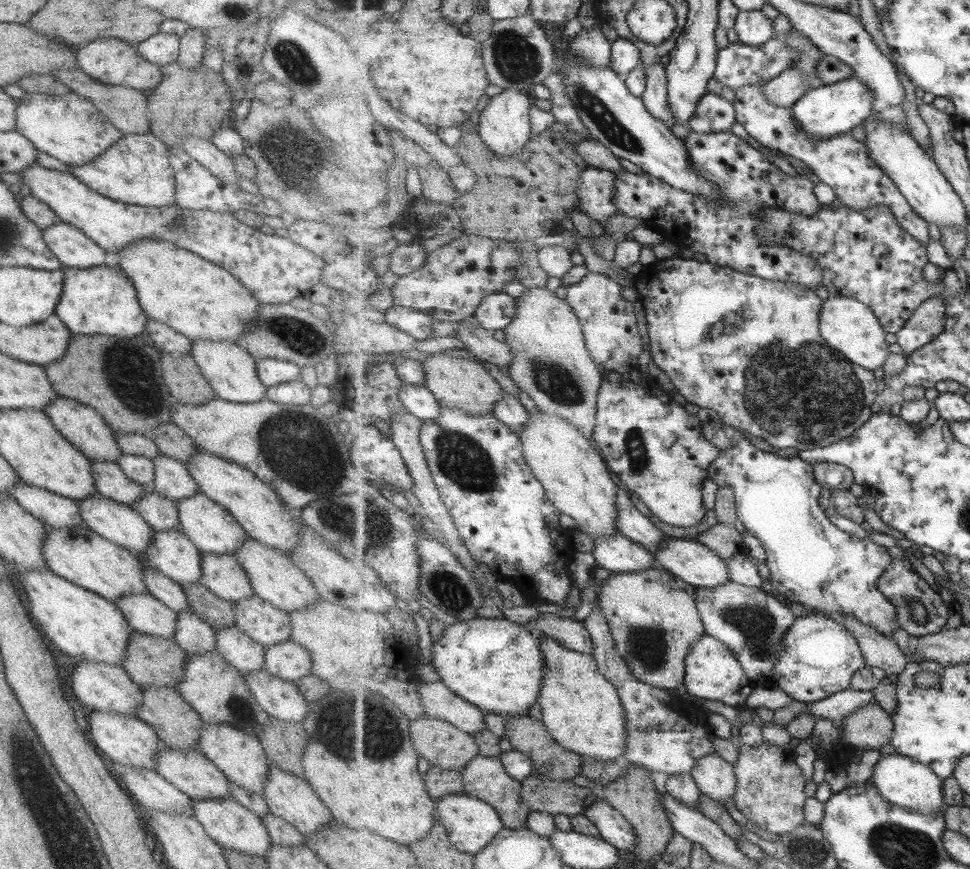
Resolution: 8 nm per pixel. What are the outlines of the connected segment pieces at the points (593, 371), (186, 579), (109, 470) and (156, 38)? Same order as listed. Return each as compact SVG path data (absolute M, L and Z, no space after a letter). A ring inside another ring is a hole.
M539 287L526 288L517 301L517 318L504 331L506 343L511 347L513 362L507 370L516 385L528 394L538 409L559 414L567 422L574 423L587 438L594 438L597 426L598 398L604 373L591 356L586 345L581 320L565 299L557 298L553 291Z
M155 531L152 542L144 551L148 566L167 576L179 585L192 584L200 580L199 562L201 552L179 531Z
M91 460L91 477L99 495L124 505L137 502L147 491L146 486L127 478L116 462Z
M158 33L134 46L146 62L161 68L177 59L180 38L175 34Z

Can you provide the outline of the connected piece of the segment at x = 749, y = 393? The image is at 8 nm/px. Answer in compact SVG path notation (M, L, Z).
M688 255L655 260L645 265L634 277L637 286L637 296L646 312L648 334L650 338L650 352L654 364L664 371L676 390L688 401L701 408L711 408L719 414L724 423L739 430L745 430L753 436L759 436L770 446L778 447L782 451L798 453L817 447L826 447L838 443L841 439L853 436L857 429L867 424L874 416L871 406L880 397L880 381L875 379L873 371L852 363L848 357L834 349L822 336L821 321L823 303L825 300L815 294L815 289L785 281L771 281L733 268L719 266L708 260L699 262Z

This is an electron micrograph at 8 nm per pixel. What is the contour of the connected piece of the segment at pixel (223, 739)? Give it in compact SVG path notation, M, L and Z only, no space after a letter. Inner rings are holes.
M203 722L197 740L197 750L203 753L203 756L211 761L230 782L241 789L255 792L254 794L262 794L263 786L267 782L269 762L257 737L245 734L243 730L223 722Z

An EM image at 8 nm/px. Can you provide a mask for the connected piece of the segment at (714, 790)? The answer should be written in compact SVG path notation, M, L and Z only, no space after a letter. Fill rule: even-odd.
M713 752L709 756L703 756L691 774L703 795L709 795L722 804L727 800L734 801L737 791L735 767L719 754Z

